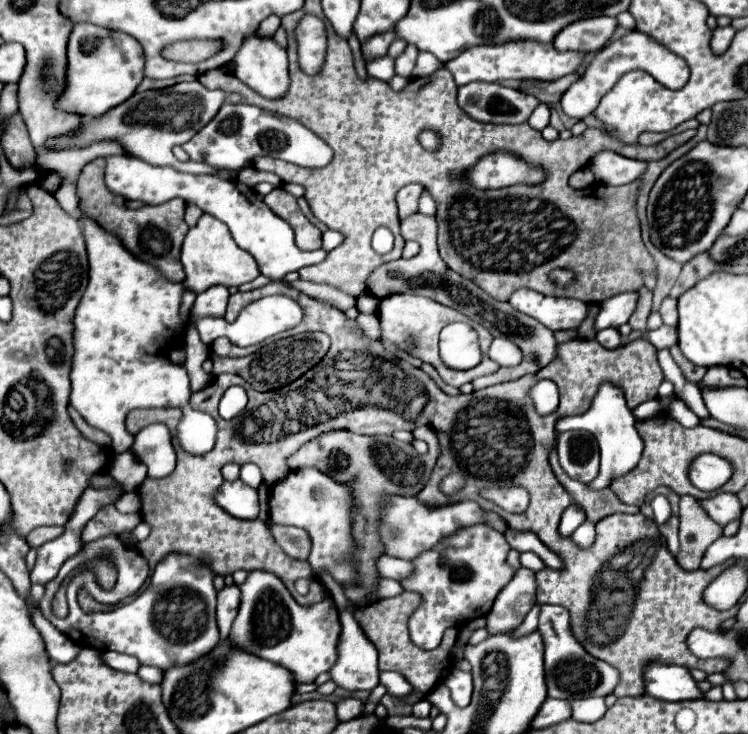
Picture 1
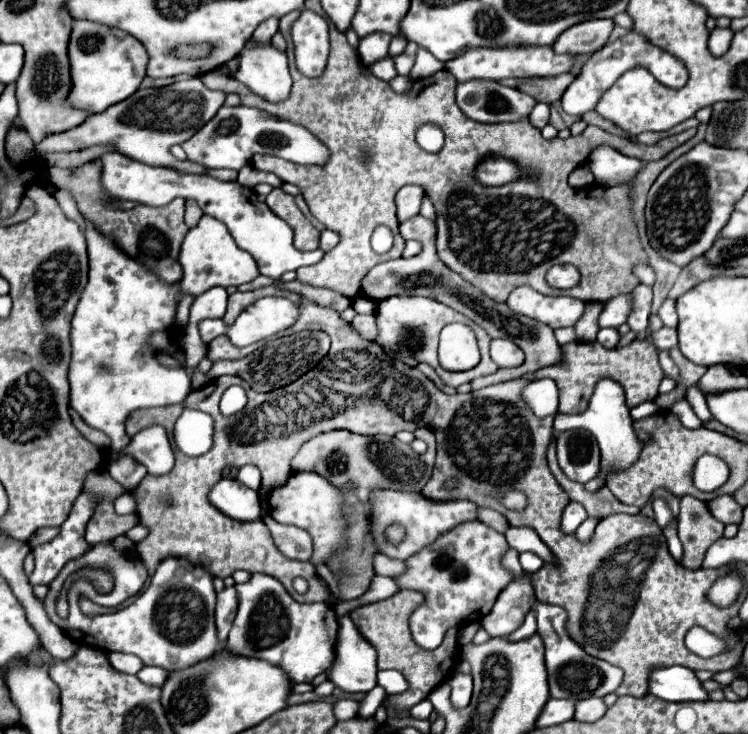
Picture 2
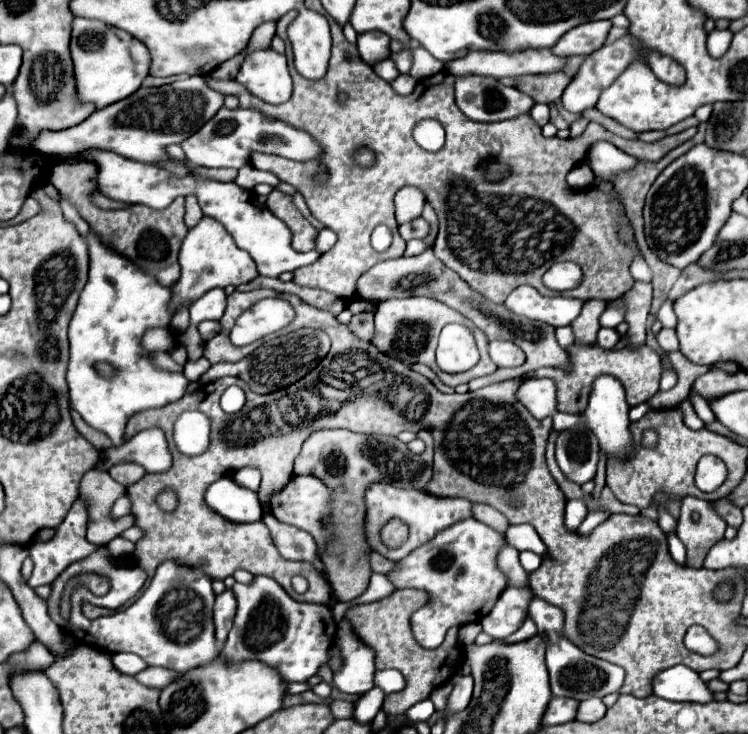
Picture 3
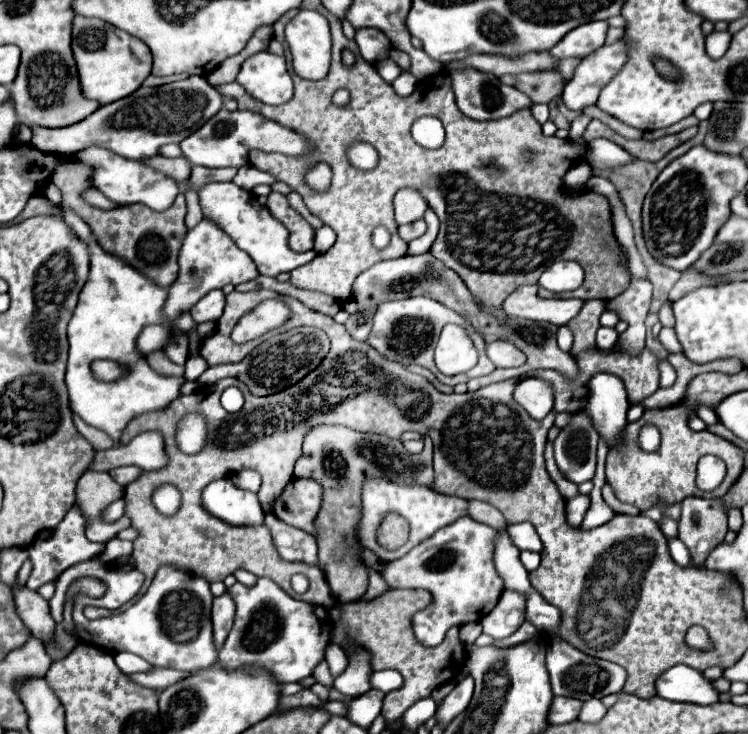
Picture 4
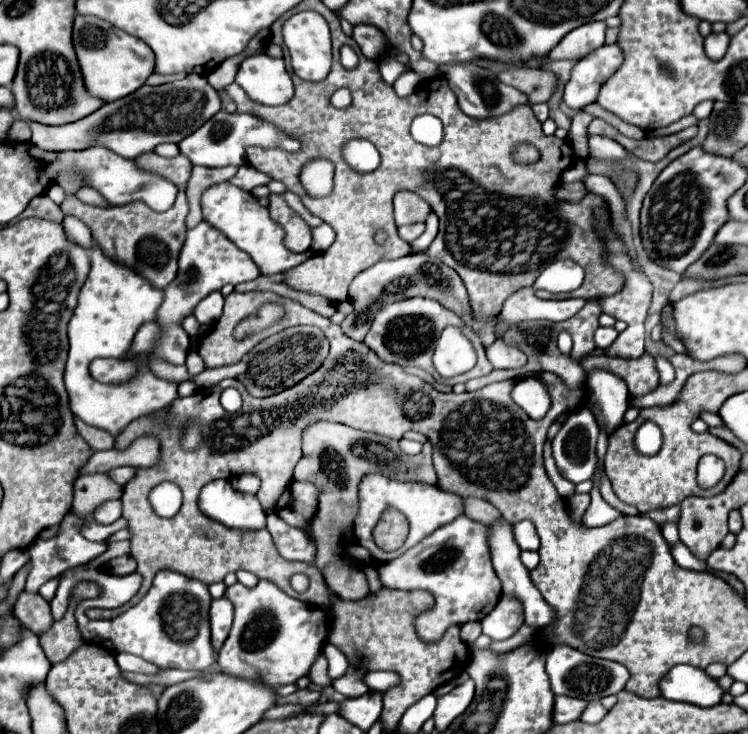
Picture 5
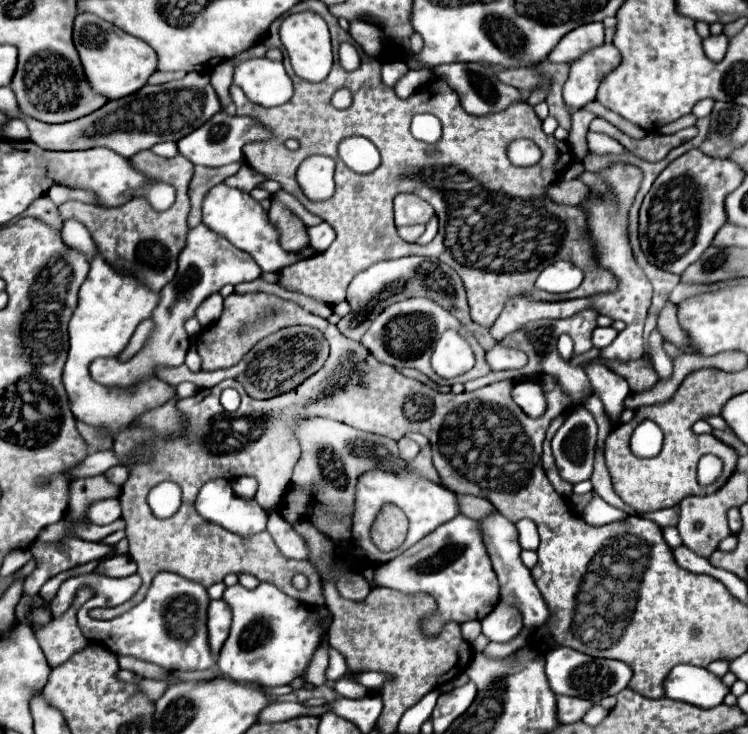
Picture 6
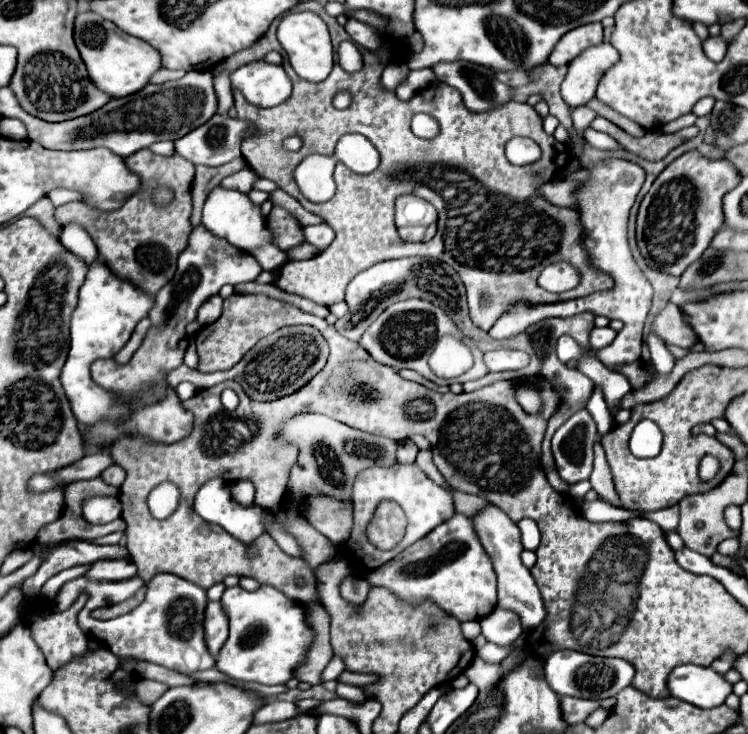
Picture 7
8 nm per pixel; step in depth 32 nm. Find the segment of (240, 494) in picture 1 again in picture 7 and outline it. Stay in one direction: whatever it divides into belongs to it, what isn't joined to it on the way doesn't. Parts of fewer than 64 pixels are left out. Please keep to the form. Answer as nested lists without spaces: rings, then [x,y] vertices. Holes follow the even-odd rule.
[[[208,480],[194,498],[194,510],[212,524],[222,526],[242,544],[252,544],[262,534],[260,508],[242,508],[232,502],[230,488],[224,480]]]

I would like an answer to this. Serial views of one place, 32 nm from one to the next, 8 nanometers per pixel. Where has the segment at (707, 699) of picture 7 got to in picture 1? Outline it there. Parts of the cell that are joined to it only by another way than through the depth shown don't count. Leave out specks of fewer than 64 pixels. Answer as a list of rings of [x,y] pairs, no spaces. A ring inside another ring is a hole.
[[[648,664],[644,670],[644,682],[646,682],[646,694],[658,700],[682,702],[682,700],[704,698],[704,692],[698,688],[698,682],[684,666]]]

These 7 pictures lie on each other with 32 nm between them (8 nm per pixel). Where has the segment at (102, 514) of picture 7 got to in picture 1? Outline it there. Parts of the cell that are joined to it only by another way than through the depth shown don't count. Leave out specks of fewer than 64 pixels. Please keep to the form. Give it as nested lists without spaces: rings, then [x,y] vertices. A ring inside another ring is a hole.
[[[124,492],[124,494],[120,496],[120,500],[116,502],[116,508],[118,508],[118,512],[124,512],[124,514],[128,514],[128,512],[138,512],[138,510],[140,510],[138,494],[136,494],[136,492]]]

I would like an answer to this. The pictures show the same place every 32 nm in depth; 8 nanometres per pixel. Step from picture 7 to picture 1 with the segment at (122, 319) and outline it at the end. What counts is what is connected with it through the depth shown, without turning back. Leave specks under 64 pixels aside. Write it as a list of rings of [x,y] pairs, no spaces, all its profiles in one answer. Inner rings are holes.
[[[82,216],[82,230],[86,238],[86,250],[90,260],[90,272],[88,272],[88,286],[84,290],[84,296],[76,308],[74,316],[74,358],[72,358],[72,392],[70,392],[70,404],[80,412],[80,416],[94,428],[106,432],[112,438],[112,452],[120,454],[130,448],[134,442],[134,436],[126,432],[124,420],[128,412],[136,408],[172,408],[178,406],[182,410],[188,410],[188,398],[192,394],[190,390],[190,378],[184,374],[184,366],[168,364],[162,360],[160,354],[162,348],[156,344],[156,336],[164,336],[168,340],[180,340],[186,332],[188,322],[180,320],[180,300],[182,300],[182,284],[168,282],[158,274],[158,270],[136,256],[132,256],[120,240],[102,230],[92,218]]]

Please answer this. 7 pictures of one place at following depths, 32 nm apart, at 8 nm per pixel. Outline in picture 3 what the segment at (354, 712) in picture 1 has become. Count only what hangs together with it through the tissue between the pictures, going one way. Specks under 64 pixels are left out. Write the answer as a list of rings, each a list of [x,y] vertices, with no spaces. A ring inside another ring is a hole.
[[[334,700],[328,704],[334,718],[350,718],[352,716],[352,702],[344,702],[344,700]]]

